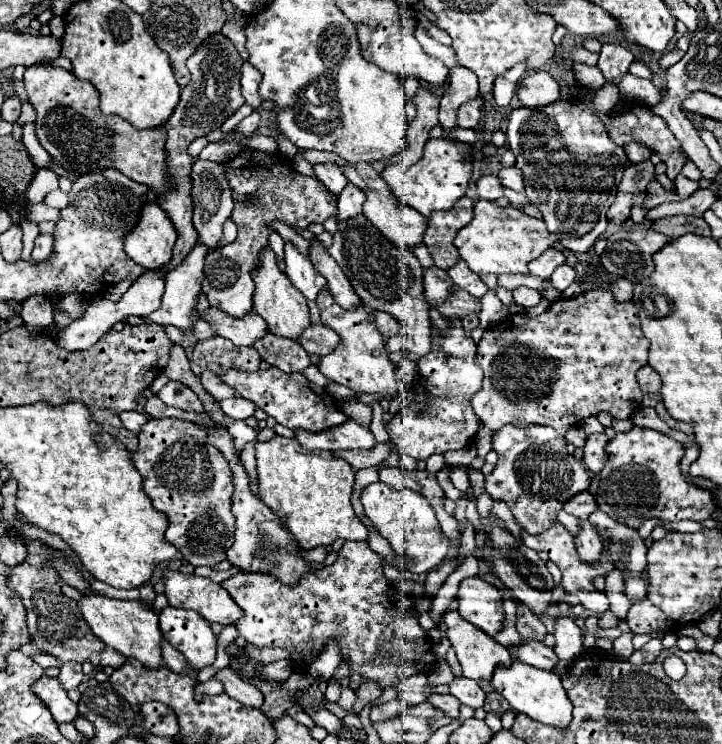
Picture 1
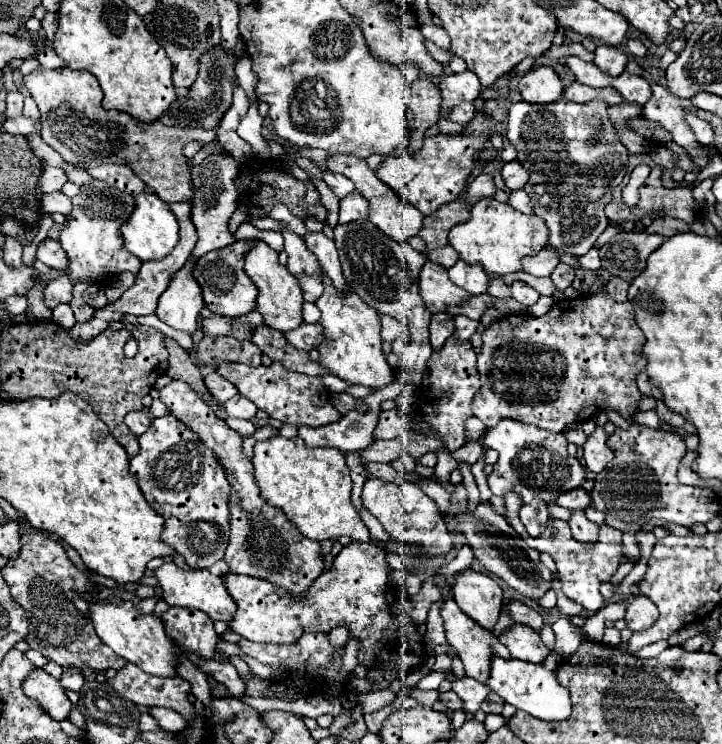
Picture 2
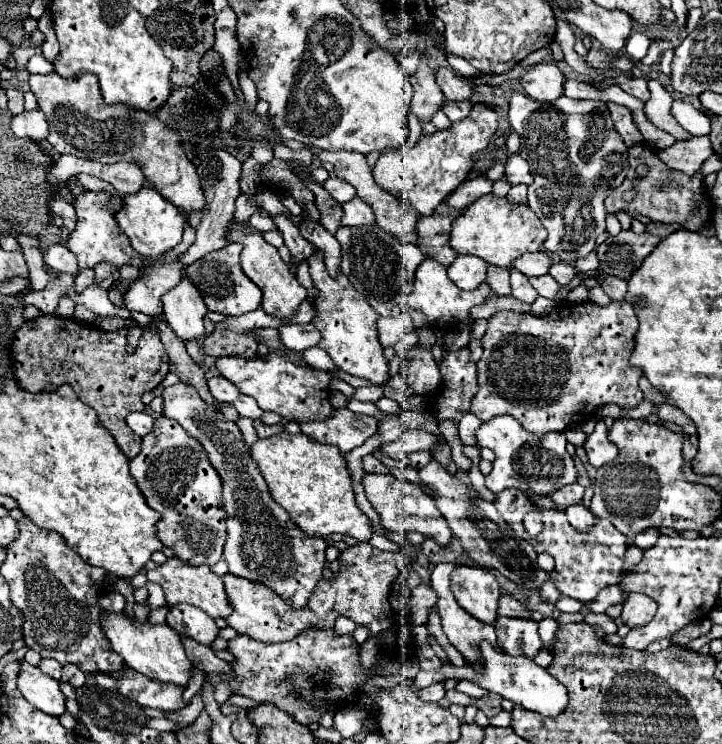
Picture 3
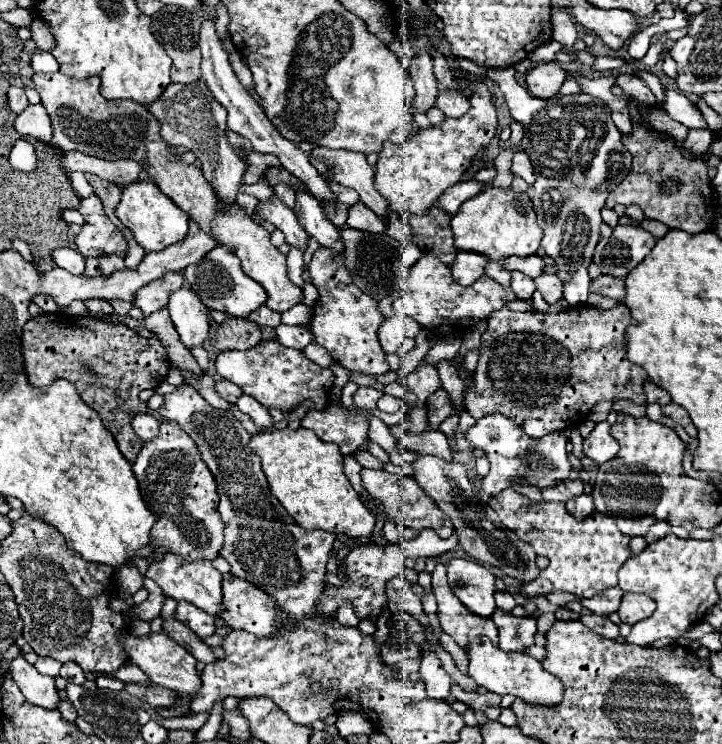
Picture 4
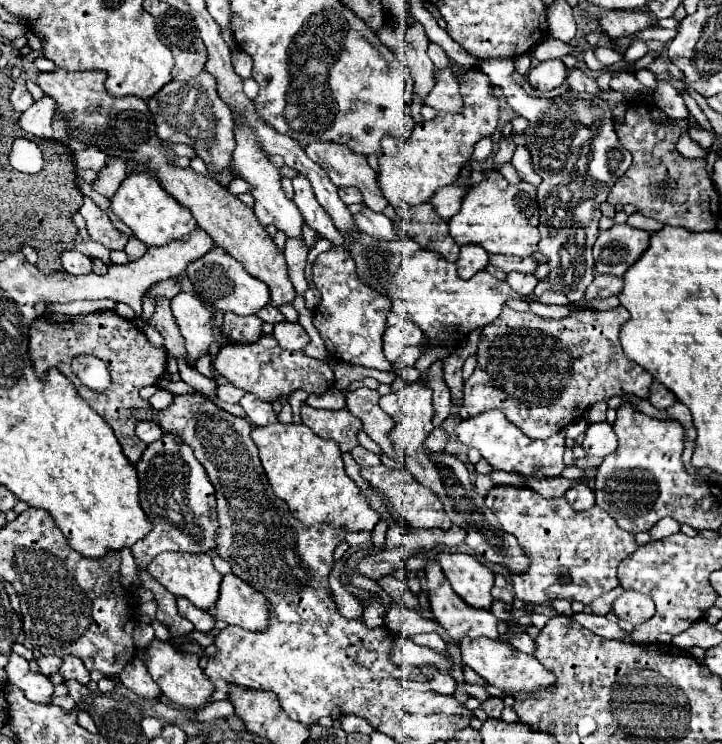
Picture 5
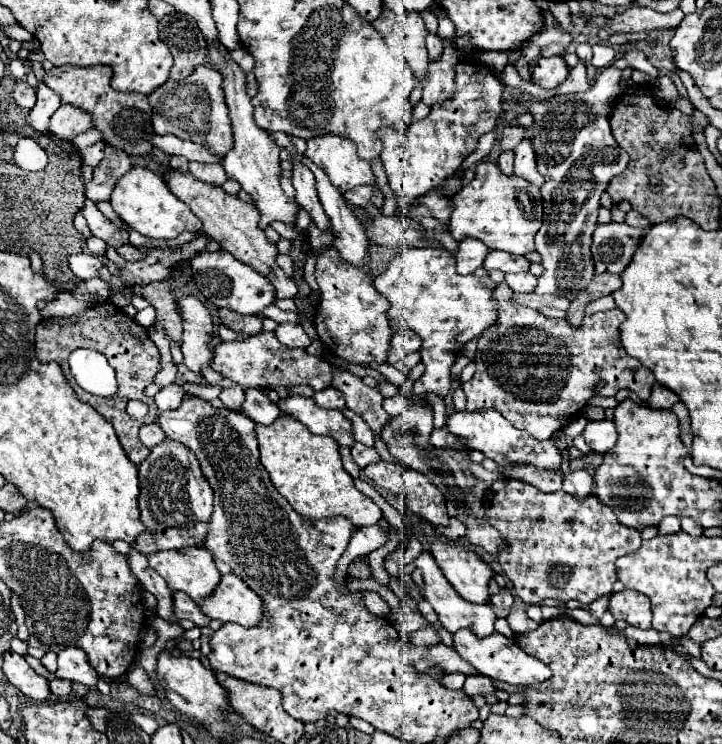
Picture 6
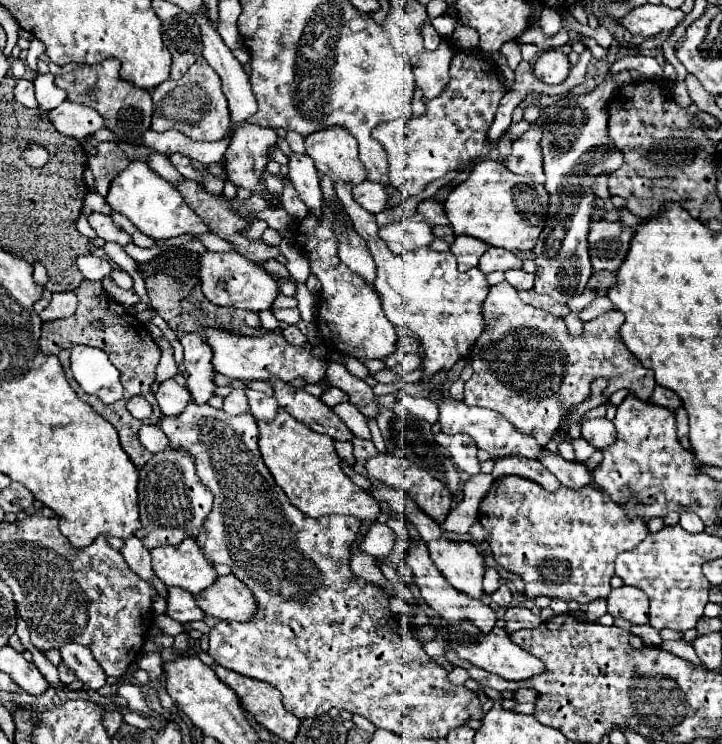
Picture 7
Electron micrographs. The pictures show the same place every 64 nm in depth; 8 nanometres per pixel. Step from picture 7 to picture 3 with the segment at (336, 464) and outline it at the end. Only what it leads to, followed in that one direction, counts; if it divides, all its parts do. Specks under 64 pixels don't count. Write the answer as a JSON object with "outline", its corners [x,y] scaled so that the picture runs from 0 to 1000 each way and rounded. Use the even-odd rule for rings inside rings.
{"outline":[[[396,583],[357,591],[346,602],[360,637],[371,651],[377,669],[402,691],[404,702],[427,720],[454,723],[457,718],[479,718],[499,728],[510,728],[515,707],[510,694],[493,680],[479,618],[465,599],[438,597],[421,583]]]}

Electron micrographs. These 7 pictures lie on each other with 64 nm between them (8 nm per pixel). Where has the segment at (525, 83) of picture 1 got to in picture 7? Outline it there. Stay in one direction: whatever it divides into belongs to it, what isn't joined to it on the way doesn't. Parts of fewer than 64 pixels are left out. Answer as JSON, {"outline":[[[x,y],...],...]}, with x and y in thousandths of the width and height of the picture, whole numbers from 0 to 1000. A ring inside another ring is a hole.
{"outline":[[[762,65],[751,70],[740,86],[740,99],[756,113],[776,113],[789,97],[787,75],[776,65]]]}

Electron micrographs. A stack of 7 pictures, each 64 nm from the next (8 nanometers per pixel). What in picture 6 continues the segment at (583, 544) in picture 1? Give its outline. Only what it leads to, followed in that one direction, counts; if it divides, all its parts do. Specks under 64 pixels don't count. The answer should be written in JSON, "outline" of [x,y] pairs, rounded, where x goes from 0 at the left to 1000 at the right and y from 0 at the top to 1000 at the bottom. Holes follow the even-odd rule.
{"outline":[[[792,632],[792,637],[781,637],[778,659],[798,669],[814,669],[823,661],[823,645],[812,632]]]}

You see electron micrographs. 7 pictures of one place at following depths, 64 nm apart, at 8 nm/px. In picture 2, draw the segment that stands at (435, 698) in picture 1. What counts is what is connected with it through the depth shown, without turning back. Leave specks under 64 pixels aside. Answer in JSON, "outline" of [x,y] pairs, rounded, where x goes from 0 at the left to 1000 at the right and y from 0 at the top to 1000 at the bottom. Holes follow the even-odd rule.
{"outline":[[[626,927],[609,933],[607,941],[612,941],[623,957],[632,957],[632,954],[640,954],[640,952],[643,952],[643,944],[640,944],[640,941],[626,930]]]}

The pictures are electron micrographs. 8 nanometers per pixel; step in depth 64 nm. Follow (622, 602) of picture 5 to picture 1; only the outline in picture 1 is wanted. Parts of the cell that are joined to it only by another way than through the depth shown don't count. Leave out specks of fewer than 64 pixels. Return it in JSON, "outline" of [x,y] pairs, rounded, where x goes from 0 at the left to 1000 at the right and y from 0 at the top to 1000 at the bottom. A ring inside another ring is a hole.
{"outline":[[[895,804],[873,815],[867,836],[878,852],[900,852],[900,849],[925,849],[928,847],[925,831],[920,828],[920,823]]]}

